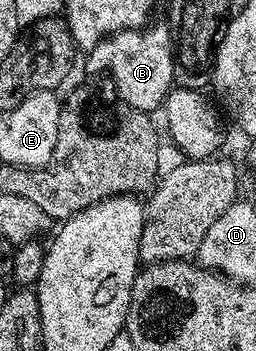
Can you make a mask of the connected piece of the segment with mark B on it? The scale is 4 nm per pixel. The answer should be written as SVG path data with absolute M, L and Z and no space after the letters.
M149 24L138 30L119 30L87 51L89 75L112 79L120 98L130 108L159 111L174 87L174 34L164 26Z

